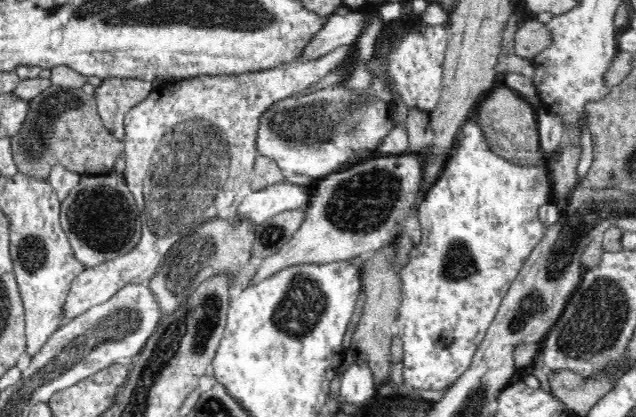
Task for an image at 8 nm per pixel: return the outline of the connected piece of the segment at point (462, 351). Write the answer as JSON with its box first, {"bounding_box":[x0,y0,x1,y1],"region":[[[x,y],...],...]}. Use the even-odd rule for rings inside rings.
{"bounding_box":[394,108,552,391],"region":[[[475,108],[469,115],[469,118],[461,125],[460,139],[458,139],[458,147],[454,151],[454,155],[450,155],[445,163],[443,173],[438,177],[438,181],[426,191],[424,199],[417,206],[419,215],[420,228],[422,234],[415,239],[414,247],[410,249],[410,257],[407,258],[406,264],[397,271],[397,277],[401,281],[400,289],[400,307],[398,309],[394,330],[403,341],[403,385],[414,389],[432,389],[432,391],[440,391],[452,385],[456,378],[460,377],[460,373],[468,369],[469,362],[472,361],[472,355],[476,353],[477,346],[484,341],[484,335],[488,331],[488,325],[492,323],[492,319],[496,317],[500,303],[504,299],[505,293],[512,285],[512,281],[519,274],[524,262],[531,255],[531,251],[536,244],[544,237],[548,231],[538,218],[538,209],[546,203],[551,203],[552,186],[548,177],[547,168],[536,166],[522,166],[517,159],[506,159],[496,154],[488,144],[484,126],[480,122],[480,108]]]}

